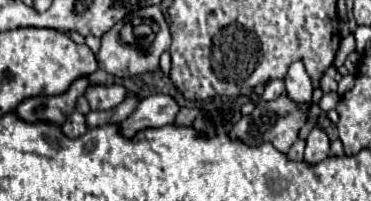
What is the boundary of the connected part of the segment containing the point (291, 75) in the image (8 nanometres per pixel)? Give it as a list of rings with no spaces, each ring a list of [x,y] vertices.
[[[295,61],[289,67],[289,73],[285,77],[285,87],[287,87],[287,95],[291,101],[297,101],[301,109],[309,109],[313,87],[311,87],[311,79],[305,73],[305,67],[301,61]]]

